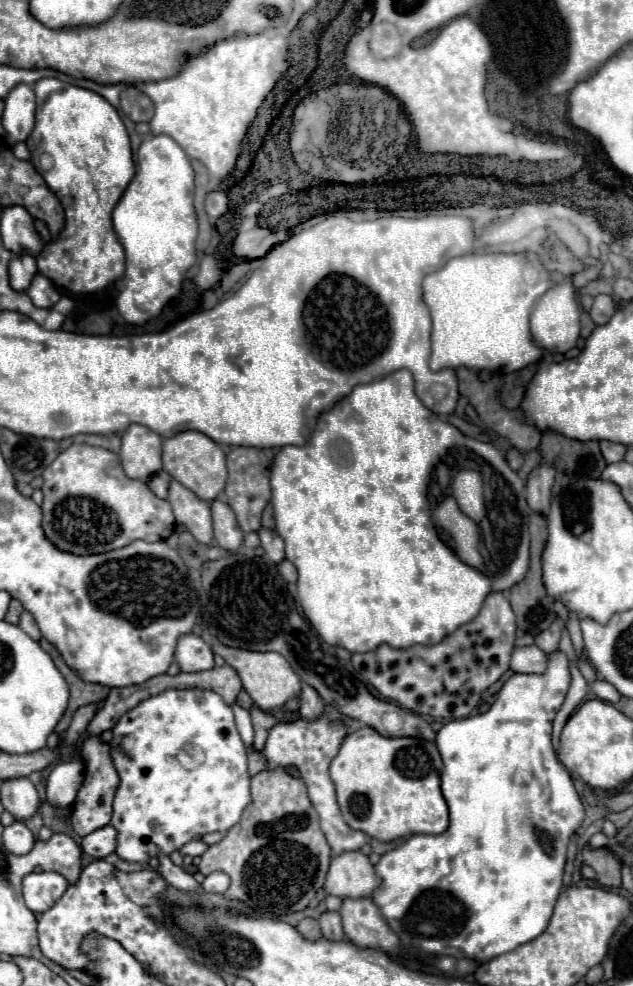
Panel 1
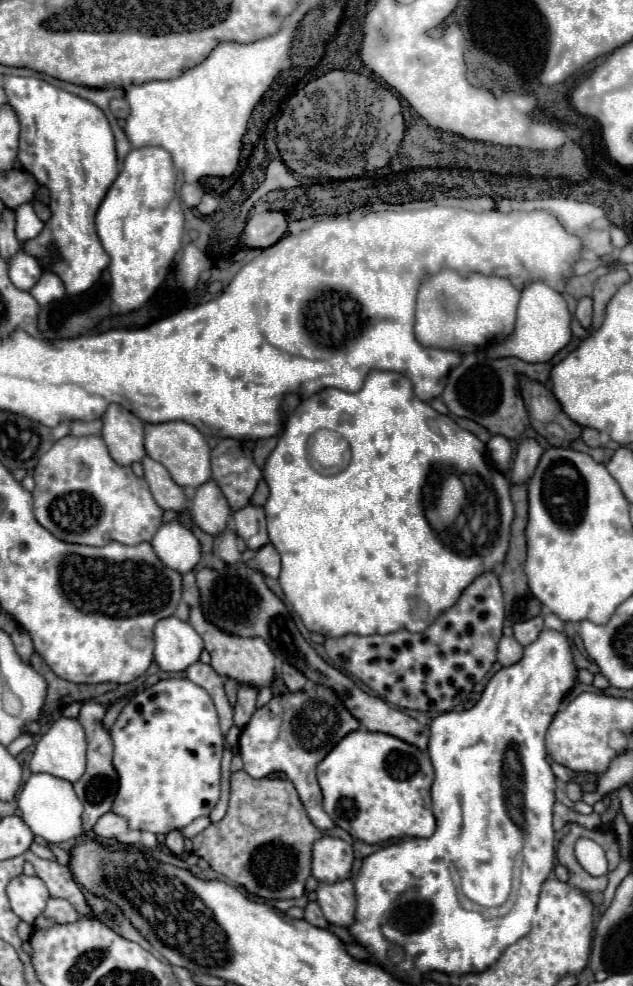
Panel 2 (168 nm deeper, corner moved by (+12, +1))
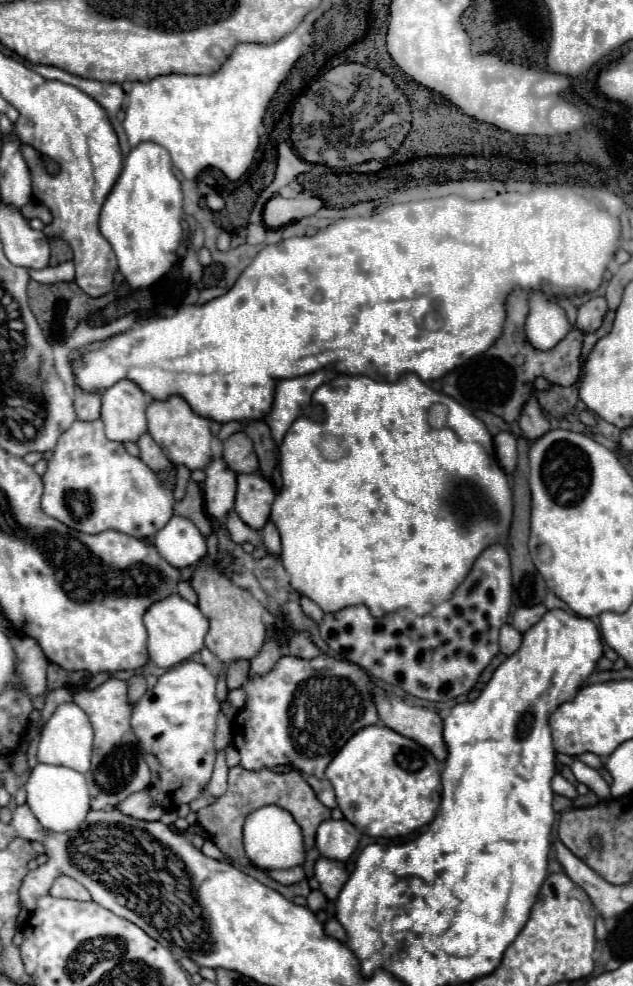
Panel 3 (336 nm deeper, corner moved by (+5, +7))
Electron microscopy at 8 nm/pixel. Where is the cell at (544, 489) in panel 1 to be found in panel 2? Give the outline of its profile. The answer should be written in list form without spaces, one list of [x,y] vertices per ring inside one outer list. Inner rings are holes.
[[[530,437],[522,439],[512,465],[512,483],[526,483],[532,477],[542,453],[544,449],[536,439],[530,439]]]

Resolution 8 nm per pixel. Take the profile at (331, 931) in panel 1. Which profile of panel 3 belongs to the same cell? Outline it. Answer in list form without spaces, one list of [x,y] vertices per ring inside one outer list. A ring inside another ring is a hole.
[[[311,891],[309,897],[307,897],[307,907],[309,907],[313,913],[317,913],[317,911],[321,911],[321,909],[327,907],[327,899],[323,897],[321,891]]]

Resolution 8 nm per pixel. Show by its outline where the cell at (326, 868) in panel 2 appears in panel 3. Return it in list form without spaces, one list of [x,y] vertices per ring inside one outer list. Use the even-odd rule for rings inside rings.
[[[323,821],[317,829],[317,849],[321,857],[335,859],[335,861],[347,861],[359,843],[359,831],[347,821]]]

